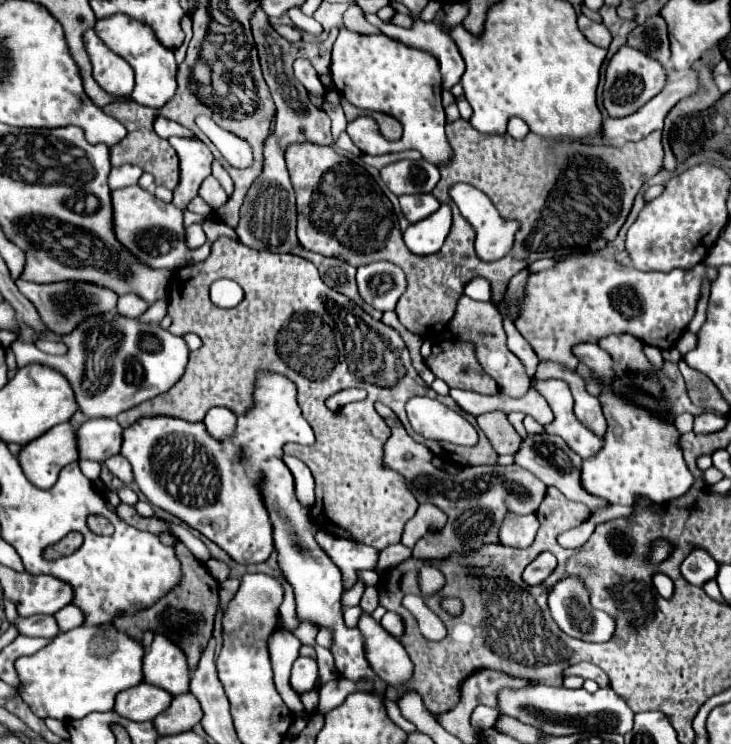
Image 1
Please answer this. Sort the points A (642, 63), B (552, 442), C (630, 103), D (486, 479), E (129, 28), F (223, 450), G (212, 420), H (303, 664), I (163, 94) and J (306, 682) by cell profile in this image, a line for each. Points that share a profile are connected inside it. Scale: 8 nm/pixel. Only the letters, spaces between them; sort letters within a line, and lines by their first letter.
A C
B
D
E I
F
G
H J

